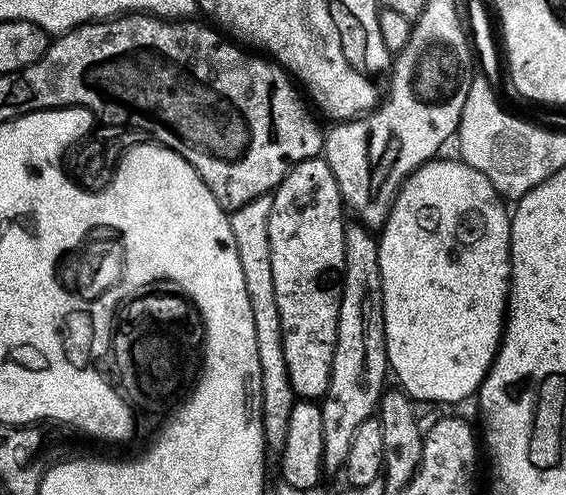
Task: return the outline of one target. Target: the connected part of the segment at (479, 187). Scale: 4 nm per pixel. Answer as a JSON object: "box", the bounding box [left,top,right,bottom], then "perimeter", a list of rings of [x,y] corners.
{"box":[378,159,511,405],"perimeter":[[[432,159],[415,169],[403,180],[403,185],[391,205],[387,221],[378,234],[379,262],[381,263],[381,287],[383,288],[383,322],[387,340],[387,363],[390,372],[408,397],[419,401],[444,401],[451,405],[454,401],[474,398],[479,385],[485,379],[489,367],[499,350],[503,339],[503,326],[507,315],[507,292],[511,289],[511,219],[505,201],[500,197],[493,183],[481,171],[464,164],[459,159],[439,161]]]}

